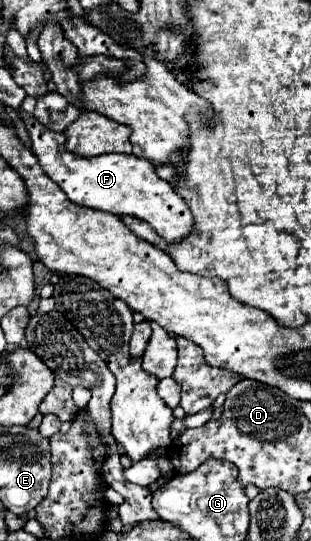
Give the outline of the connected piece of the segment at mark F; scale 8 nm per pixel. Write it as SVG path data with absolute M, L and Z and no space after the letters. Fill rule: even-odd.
M20 112L20 118L26 122L32 140L32 152L38 156L40 166L56 184L62 186L74 204L116 216L136 216L148 222L166 244L182 242L188 238L188 234L192 234L194 216L188 204L180 194L176 194L170 182L158 178L154 166L148 160L136 158L134 154L102 154L98 158L78 158L64 148L64 134L46 130L40 126L40 122L36 122L32 116L26 116L24 112Z

